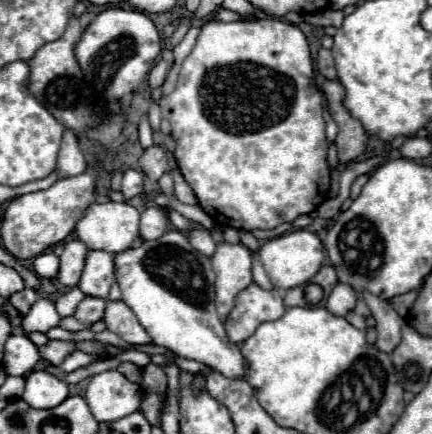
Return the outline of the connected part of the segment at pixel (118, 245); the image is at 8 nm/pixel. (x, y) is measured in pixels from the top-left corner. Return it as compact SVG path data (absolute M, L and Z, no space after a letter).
M93 202L77 222L75 238L81 240L87 250L105 250L115 254L123 252L139 238L139 210L127 202Z

